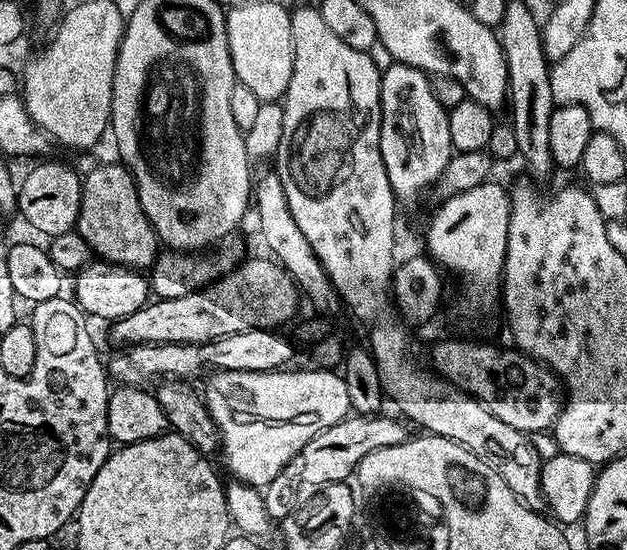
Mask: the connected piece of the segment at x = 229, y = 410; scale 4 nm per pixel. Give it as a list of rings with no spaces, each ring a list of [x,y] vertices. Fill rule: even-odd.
[[[329,369],[257,371],[214,370],[201,385],[201,396],[219,428],[223,461],[236,482],[265,487],[325,427],[352,412],[347,384]],[[291,372],[291,373],[289,373]],[[211,377],[211,378],[209,378]]]

